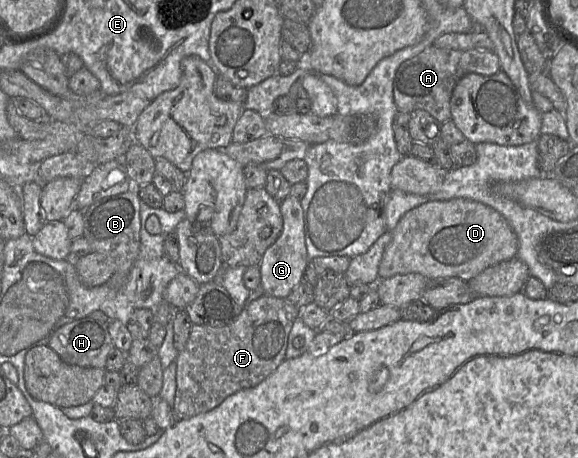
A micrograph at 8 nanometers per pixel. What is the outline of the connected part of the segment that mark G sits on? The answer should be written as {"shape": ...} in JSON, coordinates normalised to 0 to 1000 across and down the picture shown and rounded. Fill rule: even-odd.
{"shape":[[[498,428],[484,441],[484,459],[490,476],[488,507],[481,522],[458,548],[448,585],[457,646],[495,653],[503,635],[522,616],[522,600],[536,568],[528,531],[521,439]]]}

